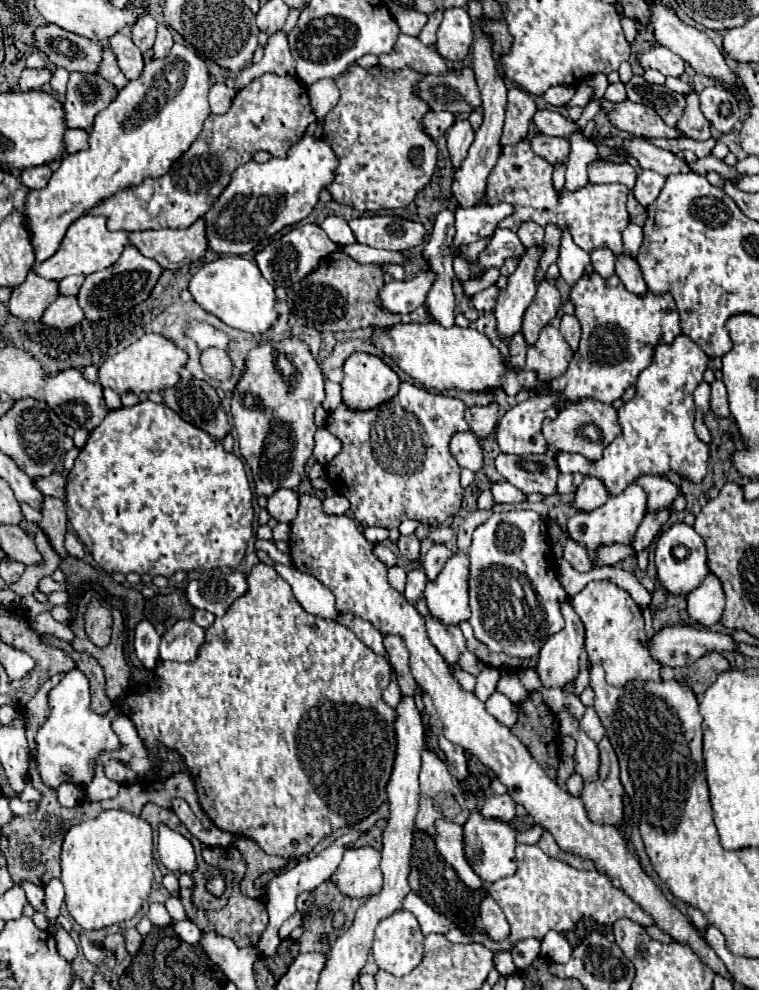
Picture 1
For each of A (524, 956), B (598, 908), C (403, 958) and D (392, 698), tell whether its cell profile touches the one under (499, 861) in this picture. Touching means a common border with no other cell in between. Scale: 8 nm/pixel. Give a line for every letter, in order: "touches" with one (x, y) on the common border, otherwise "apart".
A: apart
B: touches (512, 873)
C: apart
D: apart

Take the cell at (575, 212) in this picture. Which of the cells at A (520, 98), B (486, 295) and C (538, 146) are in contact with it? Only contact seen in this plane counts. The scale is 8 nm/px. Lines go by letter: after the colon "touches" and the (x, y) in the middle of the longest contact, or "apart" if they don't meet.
A: touches (516, 141)
B: apart
C: touches (539, 155)

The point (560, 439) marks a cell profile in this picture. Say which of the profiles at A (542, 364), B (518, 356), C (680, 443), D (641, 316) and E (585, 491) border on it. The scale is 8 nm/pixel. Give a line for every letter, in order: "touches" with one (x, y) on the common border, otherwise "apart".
A: apart
B: apart
C: touches (602, 449)
D: touches (542, 427)
E: apart

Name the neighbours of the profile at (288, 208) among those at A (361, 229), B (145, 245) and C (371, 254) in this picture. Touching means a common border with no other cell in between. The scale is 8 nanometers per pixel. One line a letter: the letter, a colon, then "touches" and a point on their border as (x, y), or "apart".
A: apart
B: touches (205, 234)
C: apart

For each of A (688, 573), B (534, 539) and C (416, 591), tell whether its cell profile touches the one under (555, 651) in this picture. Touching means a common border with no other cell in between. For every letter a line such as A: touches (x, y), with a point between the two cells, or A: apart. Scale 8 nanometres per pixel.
A: apart
B: touches (558, 631)
C: apart

